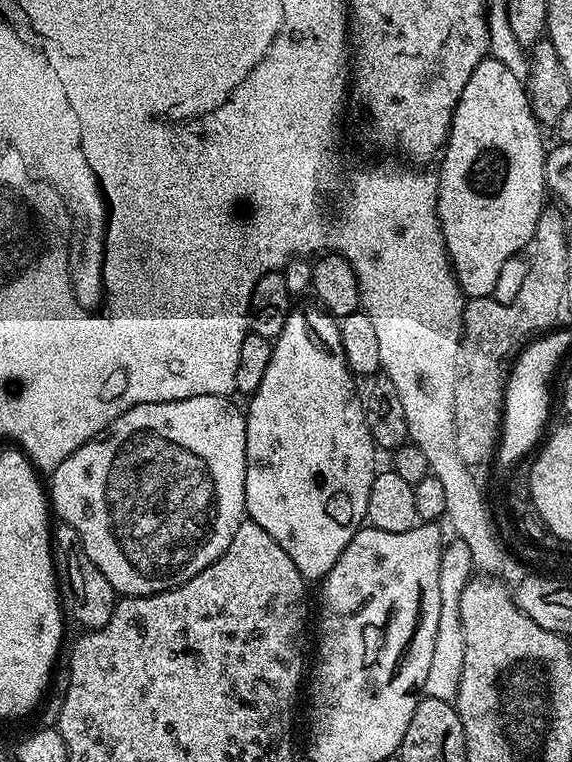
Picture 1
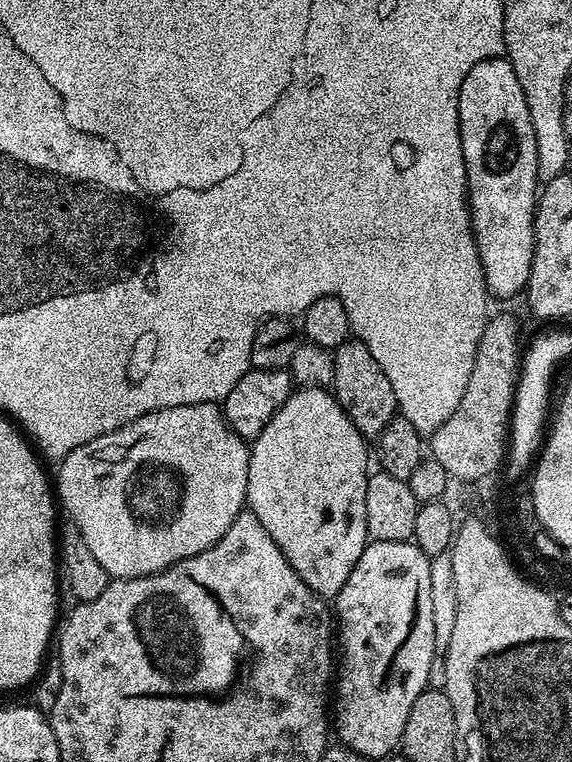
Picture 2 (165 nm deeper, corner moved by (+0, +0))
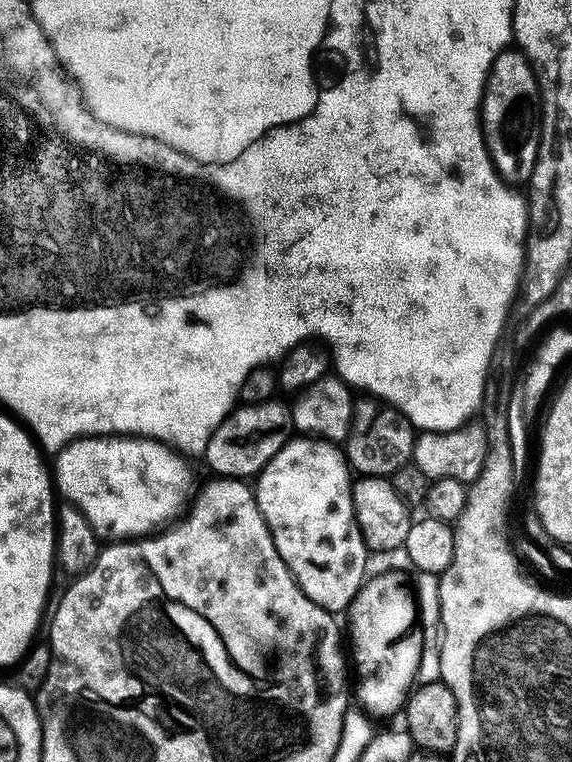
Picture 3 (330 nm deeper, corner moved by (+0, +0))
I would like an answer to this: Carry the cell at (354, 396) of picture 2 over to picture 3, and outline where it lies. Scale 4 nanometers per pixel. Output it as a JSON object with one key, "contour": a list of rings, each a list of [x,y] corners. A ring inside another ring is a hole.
{"contour":[[[379,398],[357,399],[352,405],[352,421],[346,441],[346,459],[353,473],[360,476],[391,477],[412,458],[414,429],[404,415]]]}

